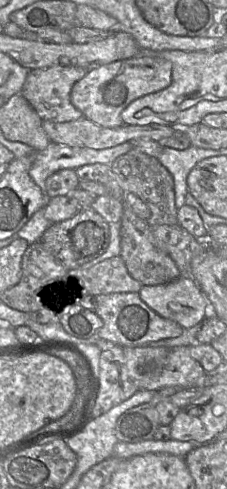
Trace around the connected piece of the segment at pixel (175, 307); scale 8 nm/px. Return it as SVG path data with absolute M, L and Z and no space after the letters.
M192 277L156 286L142 286L141 300L163 318L189 329L205 319L206 296Z

